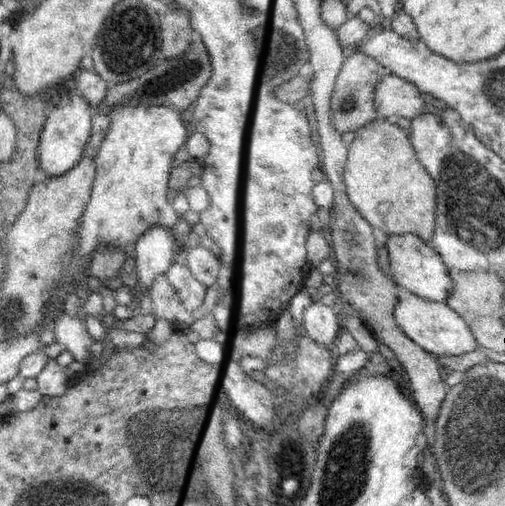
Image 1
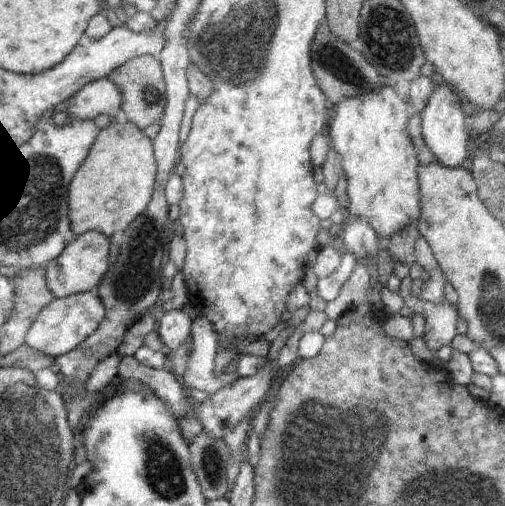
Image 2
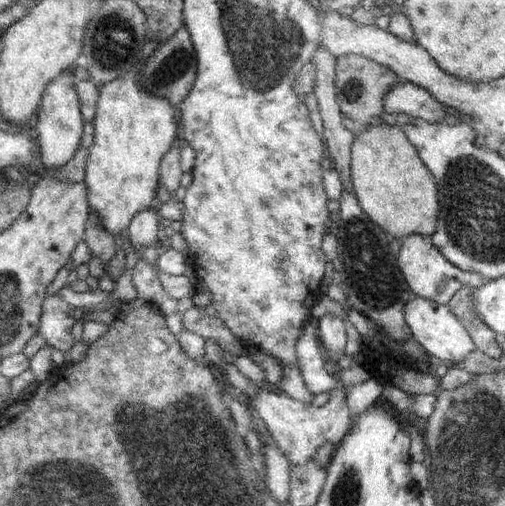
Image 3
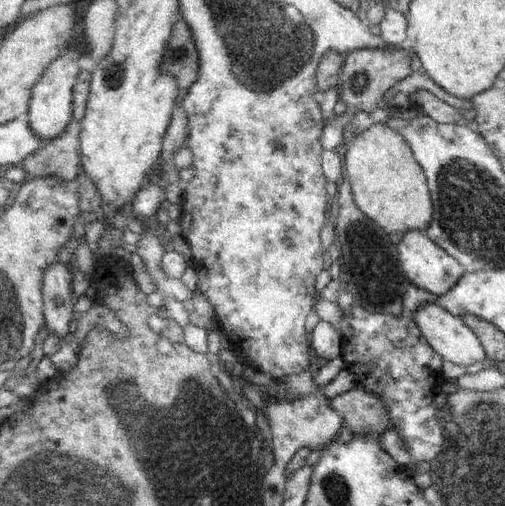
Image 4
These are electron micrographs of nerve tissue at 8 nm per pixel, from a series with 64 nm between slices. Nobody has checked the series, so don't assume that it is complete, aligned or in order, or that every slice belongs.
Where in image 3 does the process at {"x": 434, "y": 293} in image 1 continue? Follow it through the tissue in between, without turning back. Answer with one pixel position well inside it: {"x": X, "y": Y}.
{"x": 429, "y": 274}

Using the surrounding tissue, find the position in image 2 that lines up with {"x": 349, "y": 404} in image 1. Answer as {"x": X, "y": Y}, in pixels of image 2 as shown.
{"x": 152, "y": 398}

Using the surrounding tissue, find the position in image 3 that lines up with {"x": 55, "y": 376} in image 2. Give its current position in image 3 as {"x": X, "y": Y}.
{"x": 441, "y": 377}

